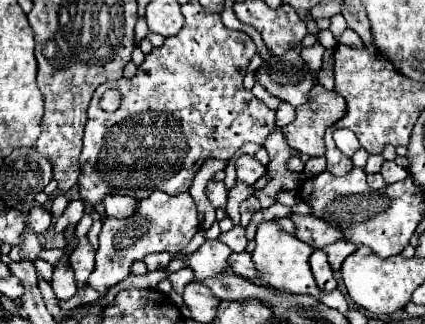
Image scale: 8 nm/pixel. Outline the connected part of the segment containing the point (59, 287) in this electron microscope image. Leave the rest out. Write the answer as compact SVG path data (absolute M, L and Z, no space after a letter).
M71 252L61 256L61 260L55 264L55 272L53 272L53 280L51 280L51 288L59 300L69 300L77 292L77 280L75 280L75 272L71 268L69 254Z

